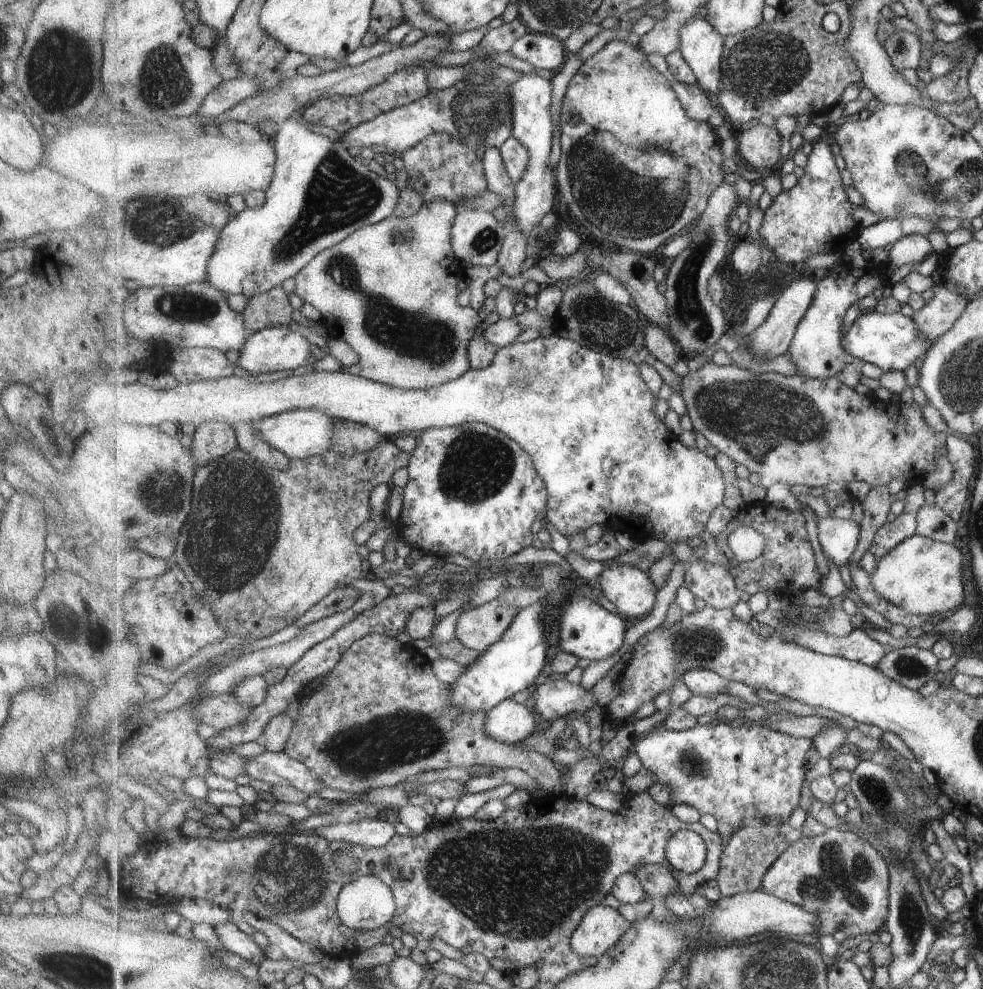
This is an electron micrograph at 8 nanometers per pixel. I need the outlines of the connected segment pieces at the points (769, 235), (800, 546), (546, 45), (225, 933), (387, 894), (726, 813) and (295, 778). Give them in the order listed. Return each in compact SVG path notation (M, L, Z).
M827 141L816 142L807 156L805 173L796 185L779 193L764 211L759 238L772 252L774 260L785 264L803 264L817 254L840 253L860 237L859 222L853 216L853 204L837 168L835 154Z
M766 501L758 502L753 506L743 505L743 508L735 510L734 519L727 524L727 528L719 534L713 535L721 550L725 552L727 560L733 560L735 554L728 545L728 538L734 530L741 527L753 527L757 532L766 536L766 545L764 553L752 561L740 561L735 569L731 569L735 577L737 588L741 592L747 592L749 595L755 593L778 593L786 594L788 597L797 595L809 588L819 588L821 580L824 579L817 560L815 560L815 550L809 540L807 532L807 518L802 512L791 512L785 508L776 508L775 505L769 505Z
M531 30L517 40L509 52L537 68L545 68L554 74L561 70L568 55L564 41Z
M235 923L219 924L214 927L214 933L231 953L256 961L259 965L266 959L266 949L261 948L251 935L245 934Z
M373 875L360 876L357 880L348 882L337 897L340 918L350 929L372 931L375 936L385 931L394 940L399 939L403 933L402 930L397 926L391 927L390 930L386 929L386 927L387 924L391 924L391 920L395 916L397 903L389 885Z
M739 718L734 727L721 720L715 726L707 726L704 720L700 720L695 728L681 732L668 729L660 721L649 734L637 737L635 748L642 768L653 772L657 783L671 786L673 804L691 806L701 815L711 814L719 822L725 822L737 831L751 824L789 822L789 816L799 807L801 794L806 790L803 786L805 754L809 748L813 748L813 739L797 738L744 718Z
M266 750L258 756L247 757L246 774L251 779L269 782L273 786L292 786L310 795L325 787L307 764L291 758L286 752Z

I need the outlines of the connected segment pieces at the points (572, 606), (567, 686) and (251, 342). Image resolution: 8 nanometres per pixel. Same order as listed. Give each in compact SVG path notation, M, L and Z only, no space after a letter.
M577 596L577 598L571 598L571 602L559 612L557 608L549 610L549 616L547 618L555 617L555 620L561 616L561 620L556 622L561 626L557 628L558 646L561 651L574 654L580 659L589 659L593 662L599 662L599 660L607 660L607 658L613 658L623 646L625 646L625 634L627 634L628 626L625 625L625 620L617 614L605 610L601 604L597 602L595 598L592 600L589 596Z
M551 677L543 684L533 688L529 696L540 720L553 722L566 717L570 712L588 711L595 705L595 694L585 690L581 684L571 684L565 677Z
M269 327L261 332L252 333L245 346L239 351L236 364L249 375L281 372L281 370L302 369L307 365L311 354L318 353L315 345L311 344L300 331L293 332L289 328Z

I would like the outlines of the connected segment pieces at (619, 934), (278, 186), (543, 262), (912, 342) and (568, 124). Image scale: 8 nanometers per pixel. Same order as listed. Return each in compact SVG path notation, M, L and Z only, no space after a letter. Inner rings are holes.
M596 906L588 911L572 936L572 948L579 956L605 956L631 928L631 921L617 909Z
M297 110L293 116L289 116L275 134L277 162L272 186L265 191L265 204L255 209L245 208L222 230L217 250L209 261L207 276L208 282L217 290L230 295L245 294L247 298L265 294L281 286L287 278L294 278L320 252L337 246L367 225L392 217L397 210L400 194L395 183L386 179L386 171L370 169L367 162L341 144L340 140L333 141L309 130L303 122L299 122L303 112Z
M548 251L544 258L537 260L535 264L555 281L556 285L560 285L560 280L570 282L575 274L583 272L587 266L590 266L587 262L587 256L581 254L581 252L577 252L569 258L563 258Z
M874 309L860 312L858 318L843 333L842 343L844 349L857 361L869 362L884 372L889 370L904 372L913 364L920 364L933 346L932 340L921 338L920 328L917 328L912 316L903 316L901 313L885 314Z
M615 38L597 51L592 57L585 60L581 70L573 76L567 85L567 90L562 100L560 112L560 144L561 155L555 167L556 183L558 190L569 206L570 213L574 219L581 223L587 230L588 235L599 244L599 246L611 246L620 250L630 250L650 257L659 258L662 248L677 236L679 230L689 226L705 214L709 208L709 199L720 184L725 182L725 170L723 170L723 152L721 152L721 138L715 136L715 128L710 123L697 122L688 115L684 105L673 88L672 79L667 73L658 72L651 62L647 60L647 54L639 48L639 43L632 45L623 38Z

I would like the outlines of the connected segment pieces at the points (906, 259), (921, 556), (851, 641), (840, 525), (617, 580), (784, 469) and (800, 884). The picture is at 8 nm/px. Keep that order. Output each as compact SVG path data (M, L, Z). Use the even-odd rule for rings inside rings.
M905 236L890 248L889 264L892 269L906 264L921 264L933 253L935 251L927 236Z
M913 535L877 560L877 568L871 574L871 582L881 598L911 614L937 614L943 617L954 612L955 608L961 607L965 602L963 570L965 556L957 546Z
M799 622L795 626L785 626L780 632L781 636L785 636L785 640L789 640L791 644L801 644L803 648L824 655L845 657L872 667L877 667L879 660L883 660L884 655L890 650L888 646L869 638L860 626L846 637L831 636L819 630L811 630Z
M818 518L818 540L824 556L839 569L847 566L861 538L861 523L853 518Z
M613 563L604 566L596 582L601 593L627 618L643 619L657 604L657 591L647 570Z
M709 361L697 370L691 370L683 376L680 395L686 405L687 415L692 422L692 430L701 432L709 440L709 445L717 448L718 452L723 452L737 464L743 464L750 472L757 474L760 477L760 485L765 489L768 489L775 482L785 482L785 484L809 486L820 492L822 487L829 482L846 484L853 482L853 480L863 480L871 487L887 486L893 480L900 480L907 489L909 486L920 483L929 472L935 472L939 458L947 457L947 438L951 433L948 430L933 430L933 426L929 426L929 422L923 418L923 408L919 404L915 403L913 406L909 406L898 398L882 401L872 394L859 394L850 386L845 386L839 382L836 377L829 378L829 380L811 380L811 378L805 378L801 375L785 376L779 372L753 372L741 368L735 363L718 366Z
M828 828L824 833L801 837L791 843L787 850L779 856L773 866L767 870L763 878L763 891L805 908L811 914L819 916L821 927L815 935L833 935L836 930L842 930L849 936L856 938L867 934L879 934L885 930L884 926L889 918L890 905L890 870L886 858L869 840L856 832L841 832Z

